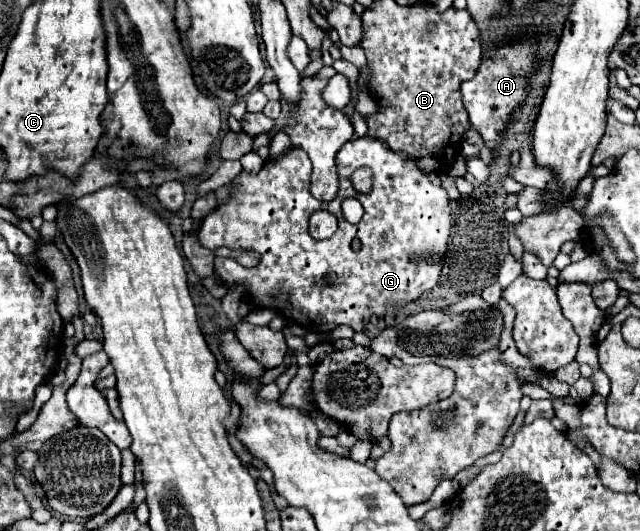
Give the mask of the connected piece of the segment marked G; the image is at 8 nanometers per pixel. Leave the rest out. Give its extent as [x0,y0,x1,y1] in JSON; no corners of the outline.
[199,137,455,335]

